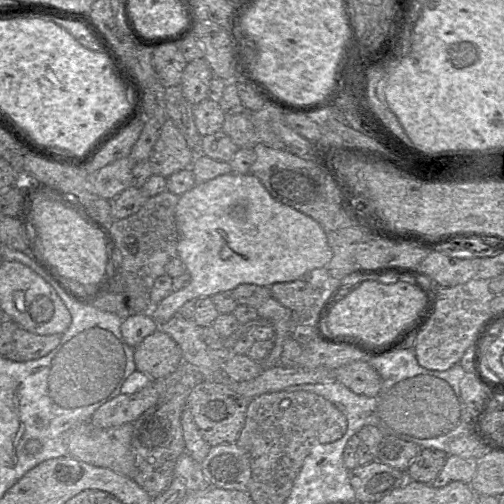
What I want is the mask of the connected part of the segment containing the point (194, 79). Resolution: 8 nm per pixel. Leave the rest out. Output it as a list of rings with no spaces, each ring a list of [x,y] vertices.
[[[204,58],[188,62],[182,73],[180,89],[191,105],[208,98],[213,73]]]

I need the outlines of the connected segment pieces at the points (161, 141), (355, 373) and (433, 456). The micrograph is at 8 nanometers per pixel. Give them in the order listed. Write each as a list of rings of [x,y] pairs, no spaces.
[[[167,119],[154,145],[149,162],[152,174],[165,178],[190,168],[194,161],[194,152],[172,120]]]
[[[354,361],[337,368],[336,380],[366,397],[376,396],[382,387],[379,373],[366,361]]]
[[[423,448],[405,471],[407,480],[430,484],[442,471],[447,458],[443,451]]]

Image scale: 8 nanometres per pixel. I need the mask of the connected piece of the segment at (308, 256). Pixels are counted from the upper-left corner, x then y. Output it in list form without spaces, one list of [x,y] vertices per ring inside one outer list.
[[[230,173],[220,175],[204,183],[196,183],[192,189],[179,196],[176,206],[176,221],[178,228],[177,257],[181,259],[186,267],[186,272],[190,274],[191,283],[181,290],[174,290],[158,305],[154,305],[151,308],[149,314],[158,324],[162,324],[174,317],[178,309],[189,300],[197,300],[200,297],[213,297],[221,292],[232,292],[235,288],[242,284],[253,284],[270,288],[276,283],[291,282],[302,279],[303,275],[307,271],[326,267],[333,257],[333,251],[328,242],[327,232],[322,228],[322,226],[310,216],[277,201],[271,196],[261,181],[250,173]]]

